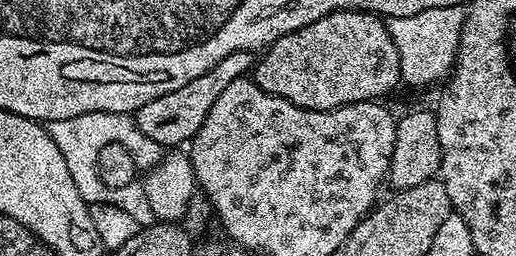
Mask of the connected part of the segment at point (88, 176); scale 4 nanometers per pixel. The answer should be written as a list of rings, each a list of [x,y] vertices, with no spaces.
[[[90,112],[89,114],[77,114],[77,118],[61,118],[60,120],[48,120],[45,127],[49,138],[53,138],[57,150],[61,150],[61,158],[65,158],[65,166],[69,166],[69,178],[73,178],[73,186],[77,186],[77,194],[88,206],[104,203],[105,189],[101,178],[97,178],[97,154],[101,154],[104,146],[109,142],[117,142],[125,146],[137,157],[140,169],[150,170],[163,159],[165,155],[164,145],[153,142],[153,138],[145,138],[130,115],[121,112]]]

